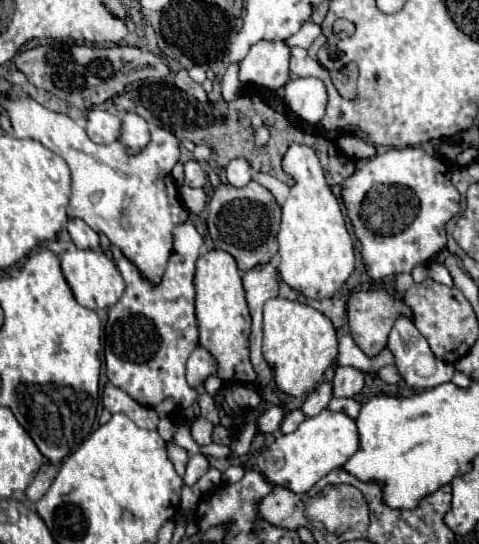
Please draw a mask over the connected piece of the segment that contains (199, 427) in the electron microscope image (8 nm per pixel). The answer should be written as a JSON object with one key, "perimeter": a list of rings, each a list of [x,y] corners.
{"perimeter":[[[198,417],[194,423],[192,423],[192,437],[198,445],[208,445],[212,441],[212,429],[214,425],[208,423],[204,417]]]}

